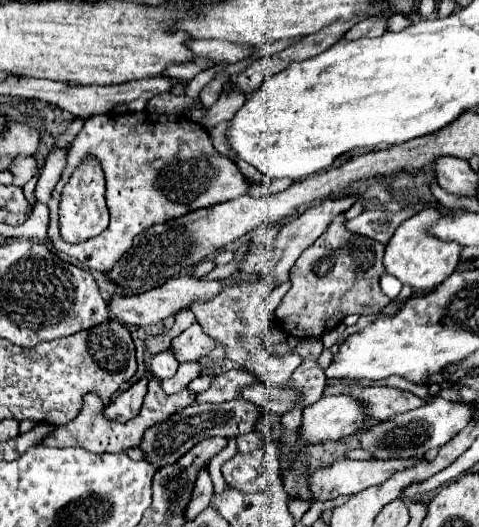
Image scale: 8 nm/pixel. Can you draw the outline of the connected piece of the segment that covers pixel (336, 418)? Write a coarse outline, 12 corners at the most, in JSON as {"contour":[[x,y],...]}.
{"contour":[[347,395],[305,407],[293,452],[339,441],[365,425],[367,415]]}

